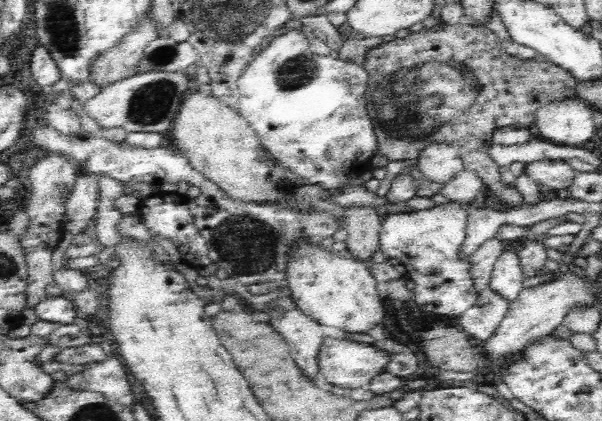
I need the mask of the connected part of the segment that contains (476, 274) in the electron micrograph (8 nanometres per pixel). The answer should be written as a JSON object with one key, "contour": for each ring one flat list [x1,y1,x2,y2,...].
{"contour":[[492,237,484,241,469,257,471,275,477,291,482,292,489,287,495,264,498,262,502,249,507,242]]}

